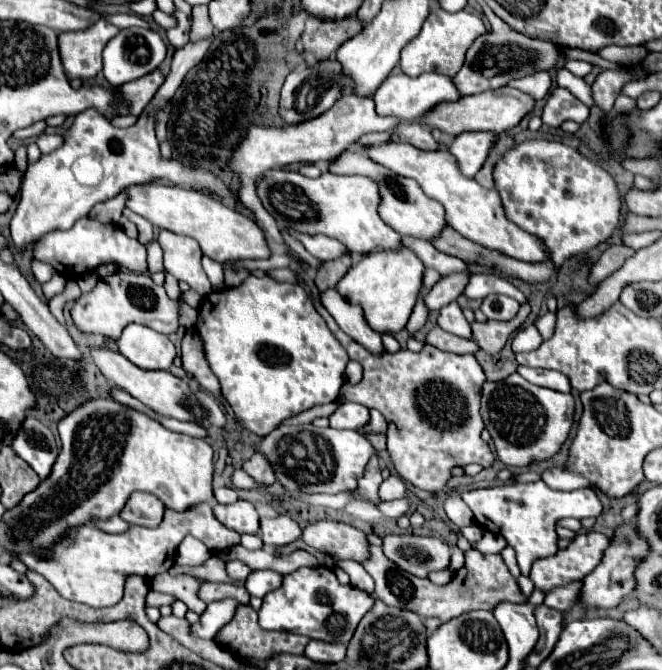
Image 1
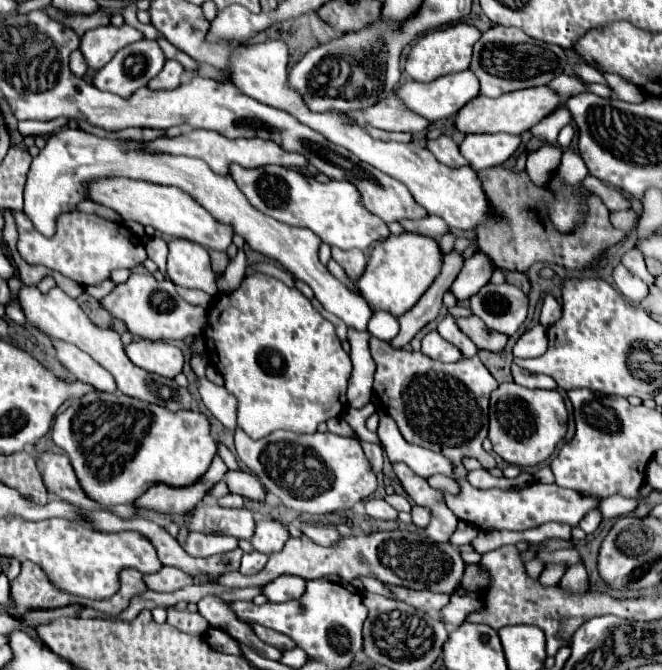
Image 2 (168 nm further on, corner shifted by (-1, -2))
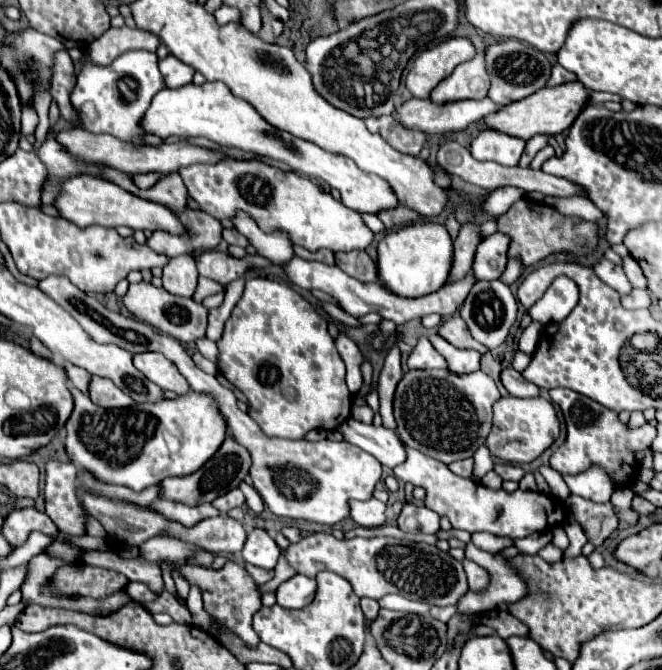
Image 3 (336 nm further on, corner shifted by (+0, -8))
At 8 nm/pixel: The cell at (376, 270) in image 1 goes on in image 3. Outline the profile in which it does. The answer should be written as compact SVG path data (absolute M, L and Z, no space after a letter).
M417 223L399 231L387 233L377 247L377 271L379 281L387 291L399 297L417 299L439 291L449 277L453 257L453 241L439 223Z

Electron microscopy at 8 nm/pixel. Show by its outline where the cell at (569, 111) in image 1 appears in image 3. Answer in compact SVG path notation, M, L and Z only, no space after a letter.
M535 135L535 137L531 137L531 139L527 141L527 145L525 145L525 151L523 151L523 155L521 155L519 165L521 165L521 167L529 167L531 159L535 157L535 153L537 153L539 149L543 149L543 147L547 145L547 141L549 141L547 135Z

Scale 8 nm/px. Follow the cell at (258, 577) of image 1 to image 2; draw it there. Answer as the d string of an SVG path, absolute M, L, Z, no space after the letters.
M280 575L274 581L270 581L268 585L264 585L264 595L268 597L268 601L274 603L282 603L282 601L290 601L290 599L298 599L306 589L306 581L296 577L296 575Z

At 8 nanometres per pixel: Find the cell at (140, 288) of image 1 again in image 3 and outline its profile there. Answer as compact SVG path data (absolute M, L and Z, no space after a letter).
M141 281L137 285L129 285L127 295L123 297L123 305L129 309L129 313L135 319L143 319L143 323L155 327L161 333L167 333L167 335L175 337L181 343L191 343L191 341L205 335L207 309L203 305L197 305L193 299L187 299L187 297L171 295L169 291L157 289L151 283Z

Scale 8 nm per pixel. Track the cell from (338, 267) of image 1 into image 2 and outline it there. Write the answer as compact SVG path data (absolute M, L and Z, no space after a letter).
M332 247L332 259L336 259L344 267L344 271L350 275L350 279L354 281L358 281L358 277L362 277L366 269L366 255L360 249L344 251L344 249Z

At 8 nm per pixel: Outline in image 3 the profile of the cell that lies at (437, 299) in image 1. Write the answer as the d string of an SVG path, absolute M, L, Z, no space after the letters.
M495 233L477 245L473 275L475 281L495 281L505 269L509 241L503 233Z

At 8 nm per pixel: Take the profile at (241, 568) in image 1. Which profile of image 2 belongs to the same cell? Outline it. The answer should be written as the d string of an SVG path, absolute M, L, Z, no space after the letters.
M256 551L244 553L242 565L240 565L240 573L244 573L244 575L254 575L254 573L258 573L260 569L264 569L266 561L268 561L268 557L264 557L264 553L256 553Z

